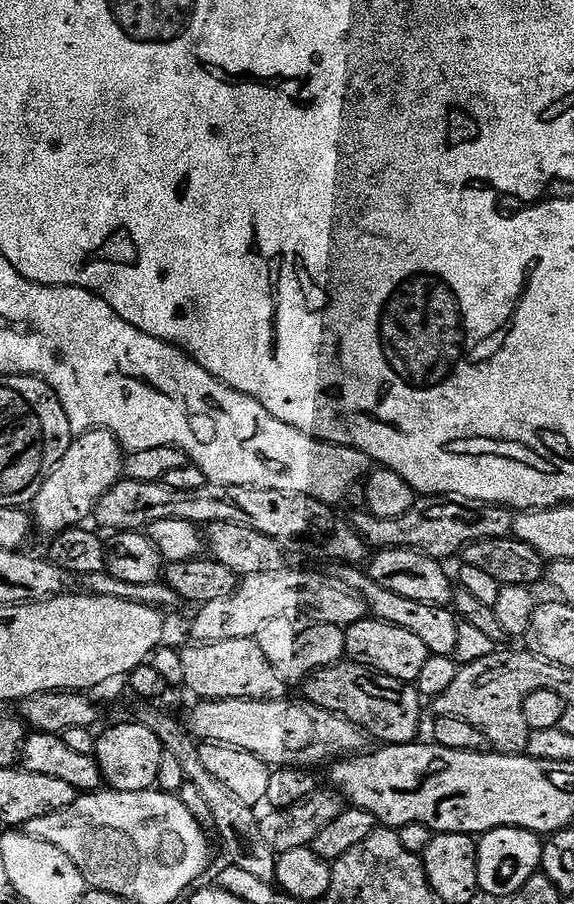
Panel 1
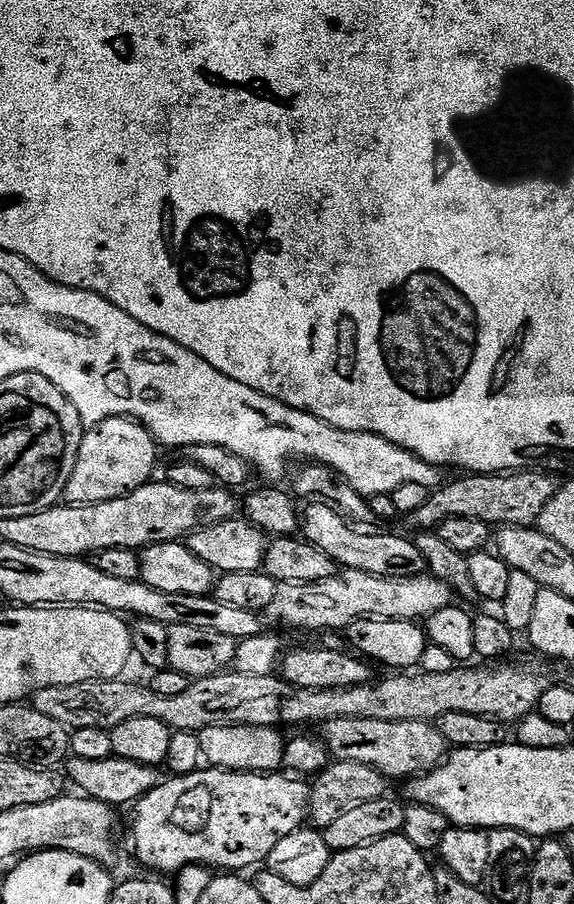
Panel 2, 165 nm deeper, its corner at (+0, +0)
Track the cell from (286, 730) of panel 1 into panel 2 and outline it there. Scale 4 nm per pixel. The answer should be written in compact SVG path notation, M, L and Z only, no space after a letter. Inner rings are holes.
M334 718L323 721L322 728L324 747L333 761L353 760L399 782L431 772L444 763L450 751L435 723L426 720L386 722L374 718Z

